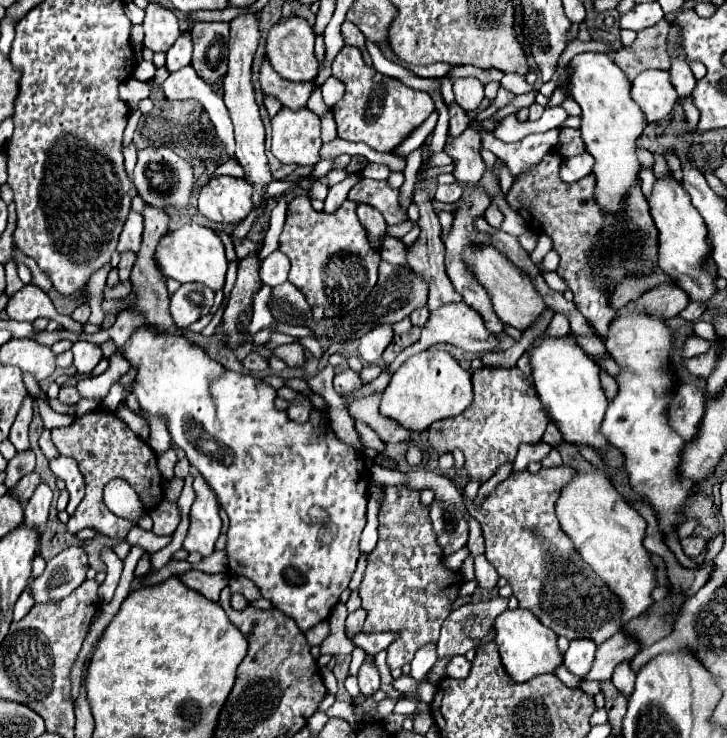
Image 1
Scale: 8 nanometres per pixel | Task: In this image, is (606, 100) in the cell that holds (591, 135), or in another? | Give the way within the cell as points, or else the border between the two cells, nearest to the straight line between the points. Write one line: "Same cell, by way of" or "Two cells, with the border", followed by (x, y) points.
Same cell, by way of (601, 117)

